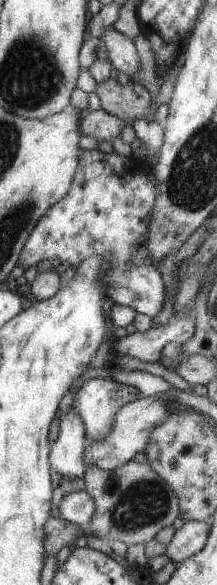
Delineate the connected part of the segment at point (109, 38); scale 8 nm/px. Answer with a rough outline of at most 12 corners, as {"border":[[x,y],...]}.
{"border":[[113,27],[103,29],[102,42],[113,67],[131,82],[141,71],[133,40]]}

